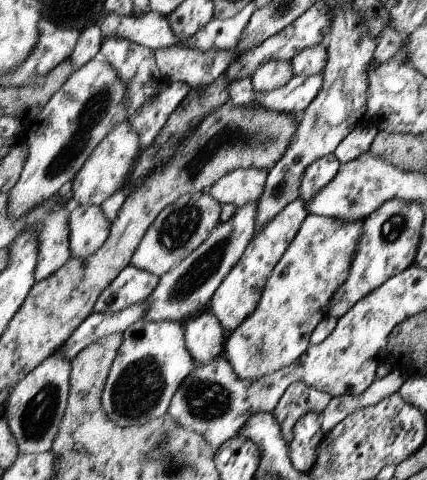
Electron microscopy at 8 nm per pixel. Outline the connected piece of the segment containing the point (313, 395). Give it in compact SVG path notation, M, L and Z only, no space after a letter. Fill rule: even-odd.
M295 383L285 389L273 414L288 444L292 441L292 428L299 417L309 411L321 414L327 408L331 398L332 396L327 393L306 387L303 383Z

